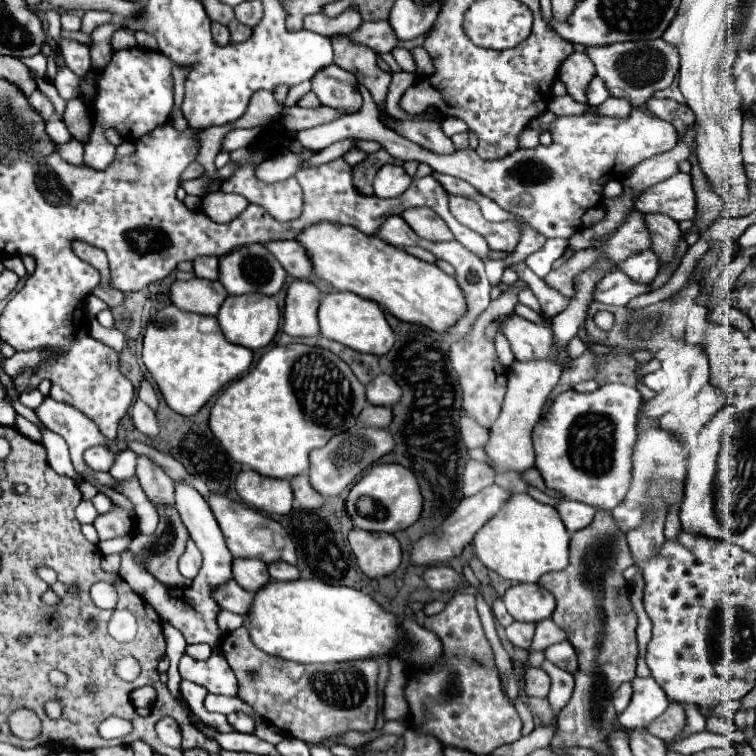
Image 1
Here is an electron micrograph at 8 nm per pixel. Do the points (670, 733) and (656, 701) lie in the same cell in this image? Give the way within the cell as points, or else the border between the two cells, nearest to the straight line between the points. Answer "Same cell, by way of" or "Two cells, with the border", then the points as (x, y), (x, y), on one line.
Two cells, with the border (647, 728), (647, 725), (650, 724), (652, 720), (659, 718), (666, 711), (666, 708), (668, 708), (668, 706), (671, 704), (671, 701)

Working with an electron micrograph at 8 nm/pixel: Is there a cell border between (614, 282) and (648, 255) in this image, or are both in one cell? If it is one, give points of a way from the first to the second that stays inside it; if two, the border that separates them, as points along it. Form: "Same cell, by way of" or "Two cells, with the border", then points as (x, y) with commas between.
Two cells, with the border (616, 268), (622, 270), (622, 272), (625, 272), (630, 278), (632, 278), (632, 280), (641, 281), (642, 284), (651, 284)

